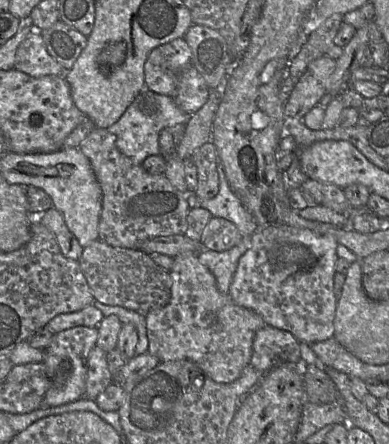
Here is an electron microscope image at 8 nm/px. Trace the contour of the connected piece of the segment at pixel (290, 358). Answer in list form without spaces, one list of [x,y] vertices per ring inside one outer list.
[[[265,325],[259,329],[253,340],[249,366],[261,376],[284,362],[300,362],[302,343],[292,333]]]

